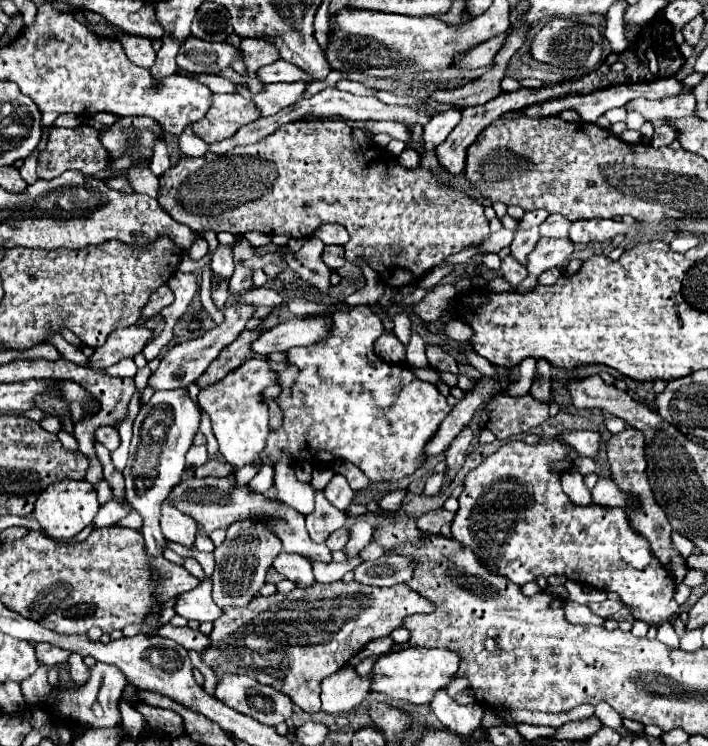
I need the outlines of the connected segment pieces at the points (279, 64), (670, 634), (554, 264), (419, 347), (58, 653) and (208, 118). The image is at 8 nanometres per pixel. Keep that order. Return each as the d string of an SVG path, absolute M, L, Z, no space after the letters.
M277 60L275 64L267 64L263 68L259 68L259 76L257 76L263 84L271 84L271 82L295 82L295 80L305 80L311 82L311 78L295 68L291 62L285 60Z
M665 622L657 628L657 640L667 644L669 648L679 648L679 636L675 634L675 628L673 628L673 622Z
M541 238L539 244L537 244L537 248L527 258L527 270L529 270L529 274L519 284L519 288L533 290L539 284L537 278L541 276L543 270L561 268L563 264L567 264L567 260L571 258L571 254L573 254L573 242L569 238L559 238L559 240Z
M411 332L411 340L407 344L407 364L417 368L427 368L427 356L425 356L425 342L417 332Z
M39 642L39 644L35 646L35 652L37 652L37 658L39 658L43 664L47 664L47 666L59 664L59 662L67 660L69 654L71 654L71 652L61 650L61 648L53 646L53 644L47 644L47 642Z
M215 94L213 104L203 120L193 124L193 130L205 142L217 142L233 136L241 126L255 122L259 108L241 94Z

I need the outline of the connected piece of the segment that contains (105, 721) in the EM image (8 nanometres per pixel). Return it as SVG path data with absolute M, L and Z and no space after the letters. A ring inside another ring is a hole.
M97 662L91 668L91 676L87 684L79 690L71 692L57 692L53 696L53 716L59 718L71 718L71 720L83 720L87 726L93 728L119 728L121 726L121 714L119 714L119 700L121 692L125 688L125 676L115 666L107 666Z

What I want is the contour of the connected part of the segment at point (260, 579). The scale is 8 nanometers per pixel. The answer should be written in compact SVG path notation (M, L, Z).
M243 520L243 522L233 524L227 530L225 542L215 550L217 564L215 564L215 570L211 576L215 604L219 604L219 608L247 606L263 588L267 570L271 568L271 560L275 560L275 556L281 550L283 548L281 548L279 538L263 524L257 524L251 520Z

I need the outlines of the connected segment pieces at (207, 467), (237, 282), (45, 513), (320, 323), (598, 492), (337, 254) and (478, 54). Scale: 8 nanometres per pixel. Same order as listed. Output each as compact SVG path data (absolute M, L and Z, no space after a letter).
M207 460L203 466L199 466L195 472L193 472L197 478L205 478L205 476L227 476L229 474L229 468L227 464L221 464L217 460Z
M237 266L231 280L229 280L229 294L231 296L237 296L245 290L249 290L253 286L253 280L251 280L251 270L249 268L243 268L243 266Z
M63 478L59 484L51 484L41 492L41 496L35 502L33 516L41 524L41 528L47 530L51 538L73 538L93 522L97 510L99 510L97 492L87 480Z
M331 314L321 316L301 316L281 322L263 332L259 340L253 342L253 352L257 354L271 354L279 350L289 350L295 346L315 344L327 336L327 328L331 328Z
M599 478L599 482L595 484L595 488L591 490L593 494L593 502L595 504L603 504L603 506L627 506L627 498L625 494L615 486L613 480L603 480Z
M325 246L323 250L323 262L331 268L331 270L337 270L341 268L347 260L345 260L345 248L343 246Z
M509 28L509 32L505 32L503 36L495 36L495 40L487 40L479 46L475 46L471 52L467 52L467 56L463 56L459 60L459 66L465 66L465 68L477 68L477 66L485 66L489 64L495 54L503 48L503 42L507 40L507 36L513 32L513 28Z

